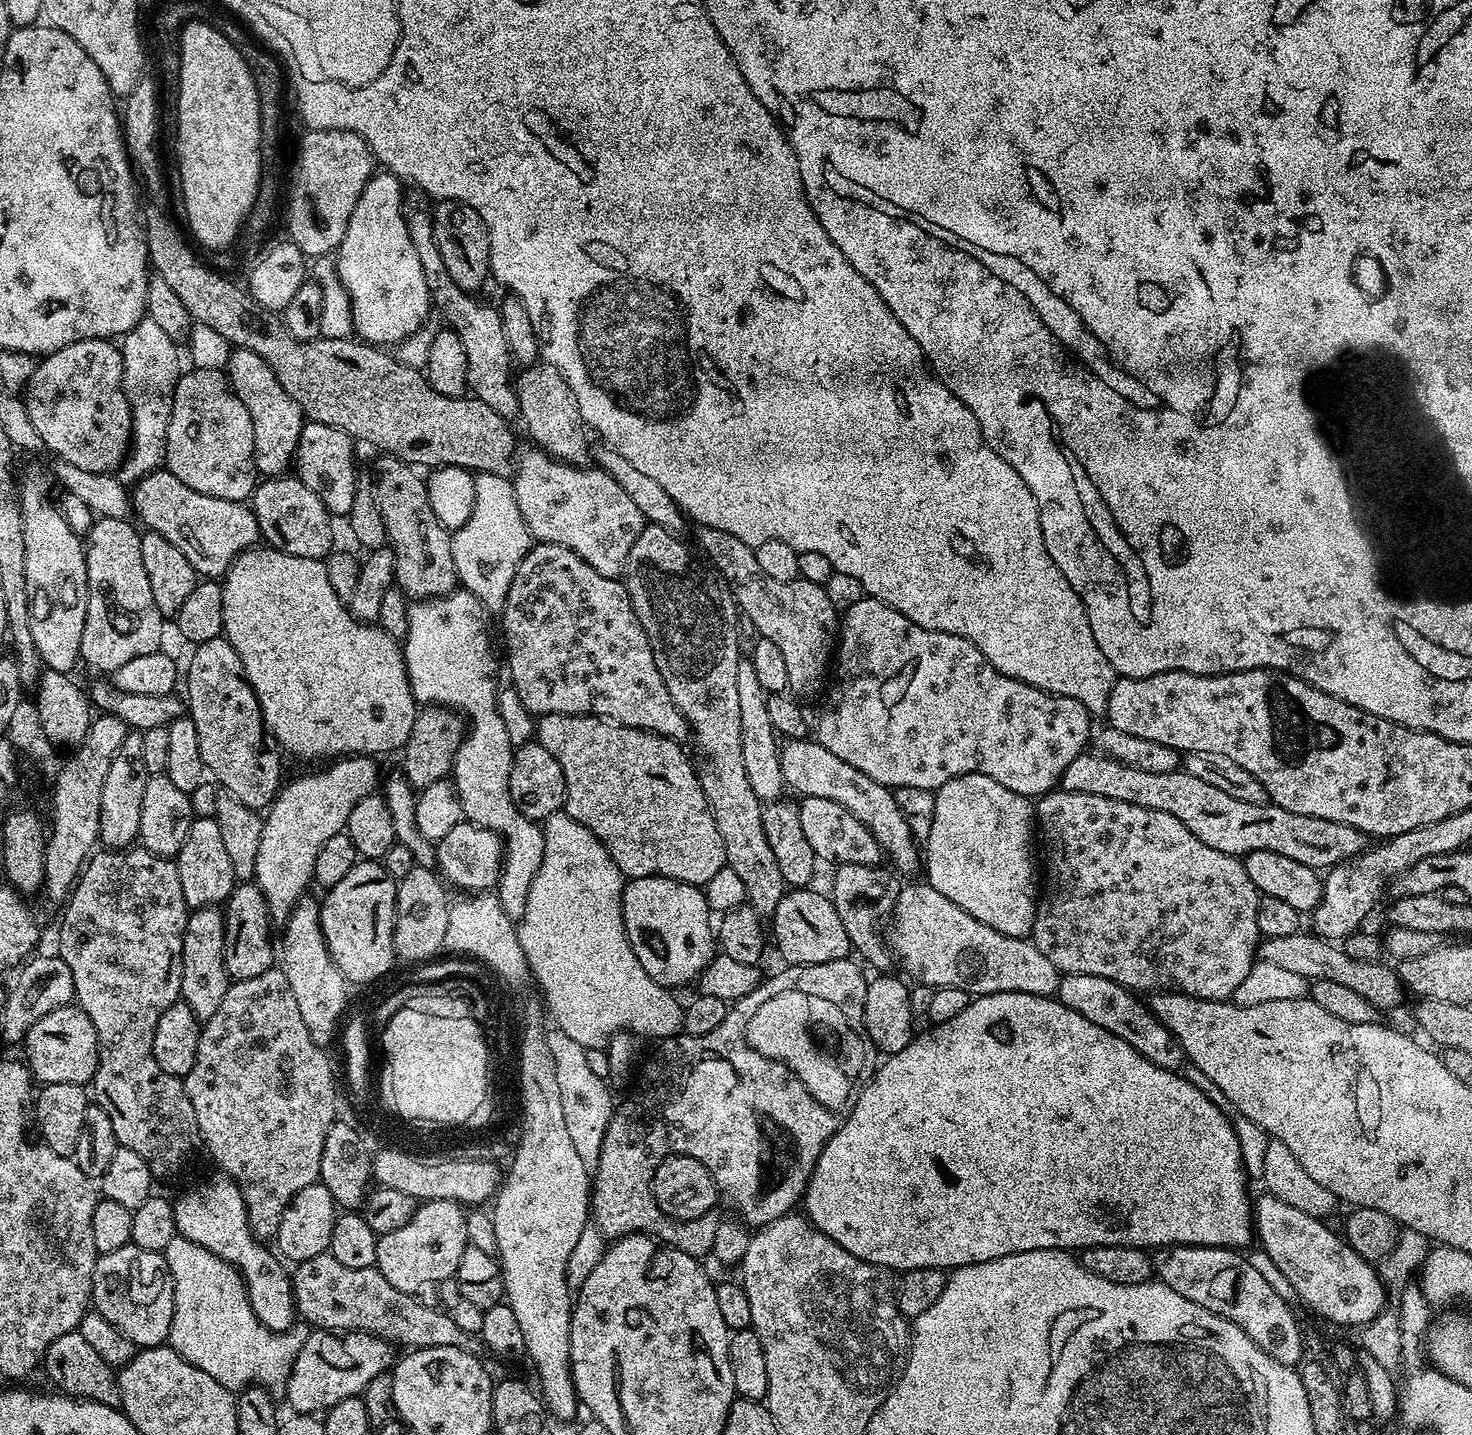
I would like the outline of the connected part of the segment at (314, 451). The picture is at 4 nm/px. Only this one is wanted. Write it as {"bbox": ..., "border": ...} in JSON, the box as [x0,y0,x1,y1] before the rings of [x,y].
{"bbox":[294,423,356,517],"border":[[[305,423],[302,434],[298,438],[296,447],[296,458],[294,461],[295,475],[318,498],[322,498],[322,506],[333,517],[347,517],[350,506],[354,506],[354,486],[356,485],[356,456],[352,453],[354,441],[352,437],[345,434],[342,430],[334,430],[334,426],[325,424]]]}

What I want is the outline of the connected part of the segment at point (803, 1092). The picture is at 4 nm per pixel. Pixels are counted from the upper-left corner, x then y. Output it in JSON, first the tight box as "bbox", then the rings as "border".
{"bbox":[590,958,869,1257],"border":[[[845,958],[781,967],[781,972],[774,973],[769,980],[768,977],[761,979],[749,996],[735,1001],[718,1030],[701,1036],[674,1035],[659,1041],[657,1048],[660,1049],[641,1066],[632,1093],[615,1105],[606,1126],[600,1161],[596,1163],[590,1184],[590,1220],[604,1236],[619,1238],[643,1234],[691,1256],[707,1257],[712,1250],[717,1217],[676,1220],[675,1216],[676,1207],[688,1208],[692,1204],[692,1180],[688,1177],[692,1164],[701,1164],[716,1179],[722,1195],[728,1196],[731,1192],[736,1195],[737,1202],[744,1207],[743,1219],[749,1225],[774,1222],[789,1215],[795,1209],[792,1207],[803,1201],[824,1144],[840,1129],[841,1117],[833,1109],[819,1104],[785,1064],[766,1058],[750,1047],[744,1031],[762,1002],[770,1002],[770,998],[790,990],[823,996],[833,1006],[856,1004],[857,1009],[864,1009],[869,977],[864,976],[859,968],[861,965],[853,960]]]}

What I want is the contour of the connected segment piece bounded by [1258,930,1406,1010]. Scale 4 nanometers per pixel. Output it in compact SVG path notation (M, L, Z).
M1301 930L1294 934L1286 934L1286 938L1264 938L1258 944L1259 959L1270 962L1274 966L1291 970L1294 974L1302 974L1302 978L1306 978L1309 982L1314 980L1333 980L1334 982L1342 982L1342 986L1354 990L1357 994L1362 994L1362 998L1366 998L1366 1002L1370 1002L1373 1006L1381 1010L1387 1008L1396 1008L1403 1002L1406 997L1406 989L1400 983L1400 977L1396 975L1395 967L1387 968L1384 962L1377 961L1356 961L1344 953L1343 947L1337 946L1333 941L1323 939L1315 934L1309 934L1307 931Z

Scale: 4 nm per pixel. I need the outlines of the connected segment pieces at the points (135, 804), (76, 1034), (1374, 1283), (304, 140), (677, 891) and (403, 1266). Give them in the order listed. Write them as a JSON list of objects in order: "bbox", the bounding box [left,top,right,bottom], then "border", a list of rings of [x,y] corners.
[{"bbox":[99,731,149,850],"border":[[[129,731],[125,741],[118,750],[118,758],[106,773],[106,782],[102,782],[102,806],[100,807],[100,839],[99,843],[108,850],[123,850],[137,843],[142,822],[142,794],[146,794],[146,782],[149,774],[142,766],[142,738],[140,732]]]},{"bbox":[22,1006,100,1085],"border":[[[67,1006],[50,1011],[27,1031],[22,1048],[28,1057],[26,1063],[41,1085],[74,1082],[87,1085],[100,1061],[100,1043],[94,1022],[78,1006]]]},{"bbox":[1254,1194,1386,1324],"border":[[[1261,1194],[1254,1200],[1254,1232],[1259,1247],[1274,1260],[1287,1281],[1294,1286],[1301,1301],[1308,1303],[1320,1316],[1325,1316],[1332,1324],[1369,1324],[1378,1313],[1385,1311],[1384,1292],[1386,1286],[1380,1280],[1380,1273],[1373,1261],[1362,1258],[1344,1239],[1339,1231],[1327,1228],[1325,1221],[1310,1214],[1302,1213],[1297,1207],[1288,1206],[1282,1199],[1269,1194]]]},{"bbox":[287,128,378,258],"border":[[[313,128],[305,131],[305,136],[301,138],[300,145],[296,148],[296,157],[292,160],[292,185],[288,188],[288,234],[287,239],[297,244],[298,249],[304,252],[308,258],[318,256],[326,256],[335,253],[339,249],[342,238],[346,234],[346,226],[350,222],[350,214],[354,214],[354,206],[358,202],[358,198],[364,193],[364,187],[368,185],[374,173],[378,168],[378,161],[373,156],[370,146],[361,136],[354,134],[350,130],[322,130],[321,128]]]},{"bbox":[622,876,714,990],"border":[[[665,876],[629,879],[622,894],[622,918],[642,970],[663,988],[676,990],[679,984],[693,983],[712,960],[714,920],[707,895],[697,885]]]},{"bbox":[376,1200,469,1293],"border":[[[429,1200],[417,1207],[416,1213],[398,1230],[390,1230],[390,1234],[379,1237],[378,1254],[376,1255],[376,1268],[394,1286],[394,1290],[419,1293],[419,1288],[427,1284],[439,1285],[441,1280],[450,1280],[455,1277],[458,1270],[458,1262],[462,1262],[462,1254],[469,1247],[468,1234],[466,1232],[466,1212],[461,1205],[454,1200]]]}]

